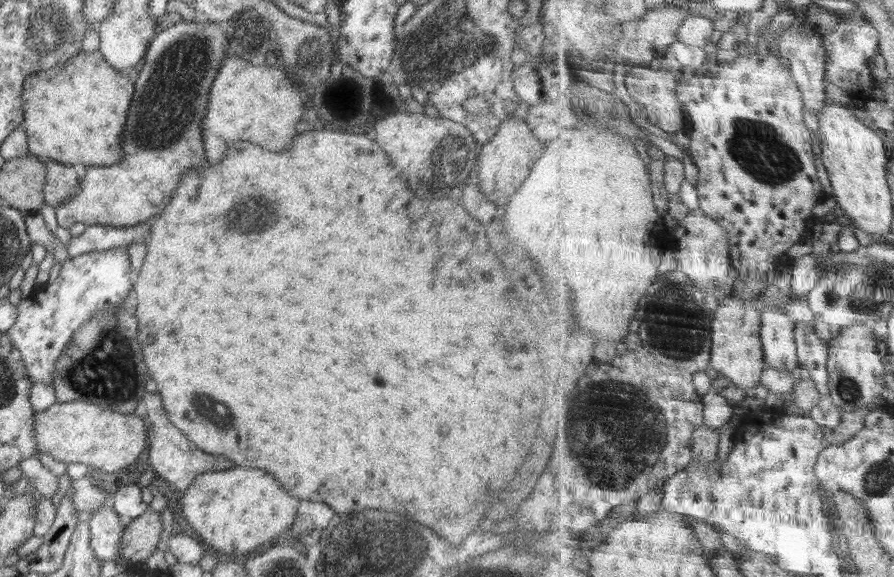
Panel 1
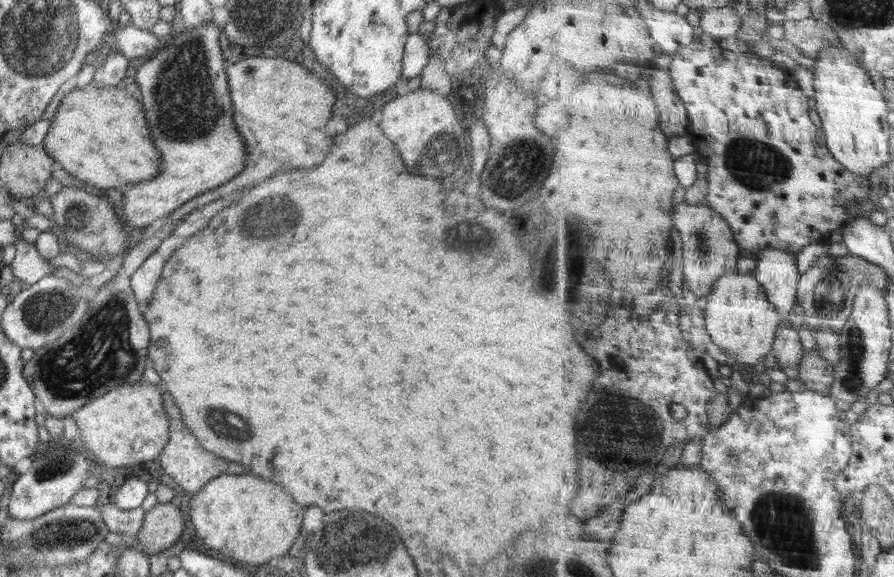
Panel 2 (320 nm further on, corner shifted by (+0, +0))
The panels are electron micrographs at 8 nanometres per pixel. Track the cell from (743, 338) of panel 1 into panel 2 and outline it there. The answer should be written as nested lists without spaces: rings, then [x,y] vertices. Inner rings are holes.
[[[736,272],[723,276],[715,290],[708,296],[708,303],[704,307],[707,312],[707,329],[710,331],[716,344],[737,358],[737,362],[756,365],[764,362],[765,356],[773,352],[777,332],[785,324],[787,316],[783,315],[777,306],[769,299],[765,286],[754,273]]]

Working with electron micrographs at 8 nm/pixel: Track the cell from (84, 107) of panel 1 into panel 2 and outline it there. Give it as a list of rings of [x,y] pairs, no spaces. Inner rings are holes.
[[[91,82],[84,88],[72,89],[62,99],[58,111],[50,122],[42,148],[54,161],[60,162],[78,184],[92,185],[100,190],[120,190],[134,183],[150,181],[161,171],[160,154],[158,150],[154,150],[150,132],[146,128],[142,104],[130,94],[131,92],[120,88],[108,86],[104,88]]]

